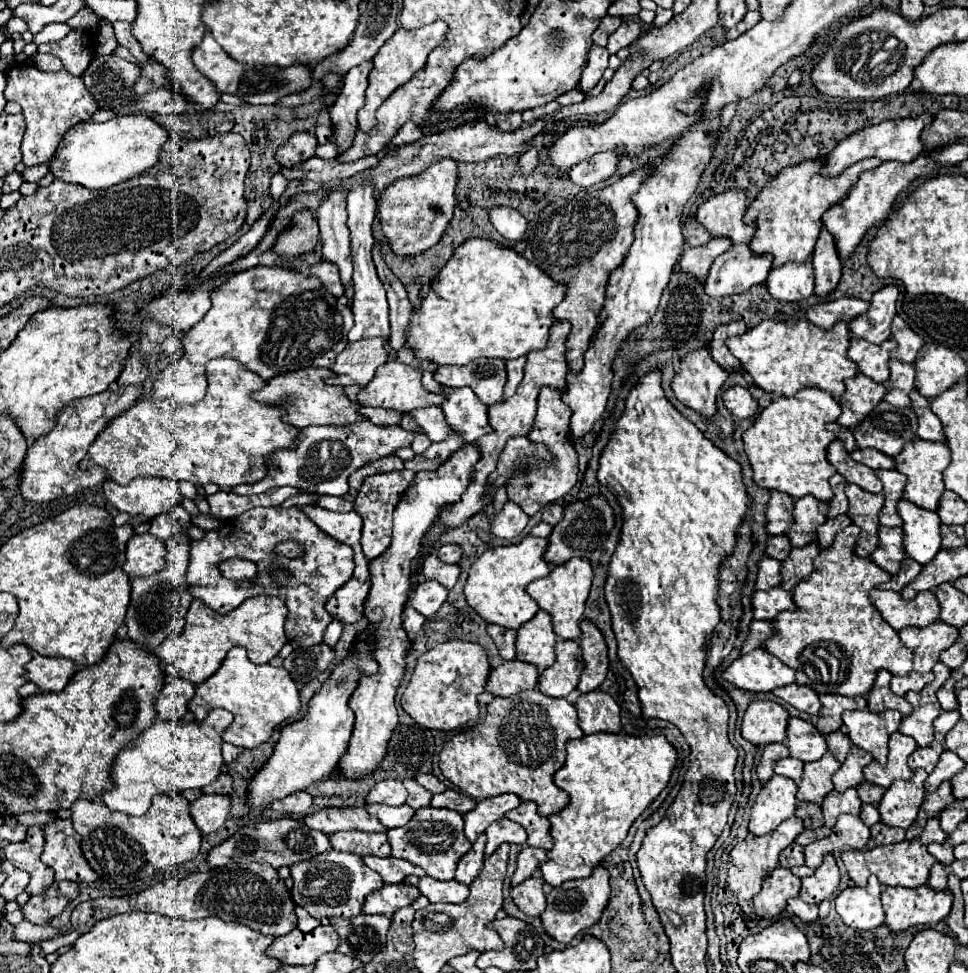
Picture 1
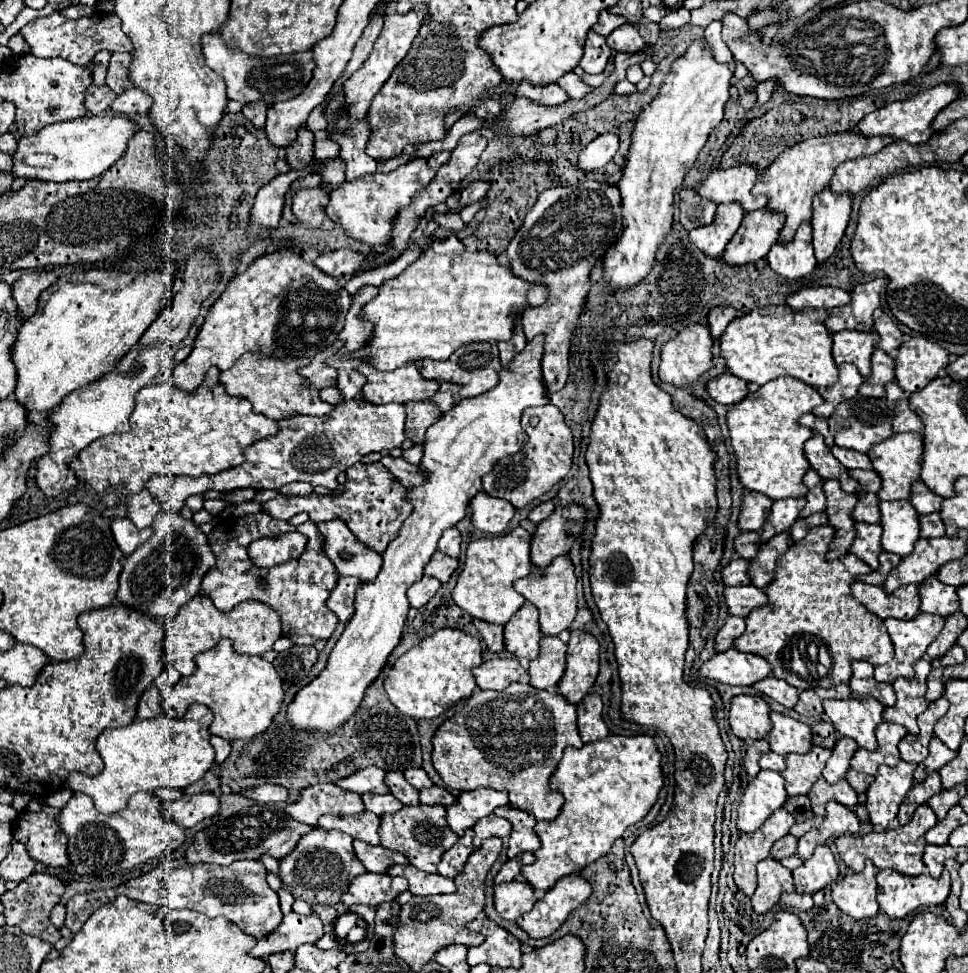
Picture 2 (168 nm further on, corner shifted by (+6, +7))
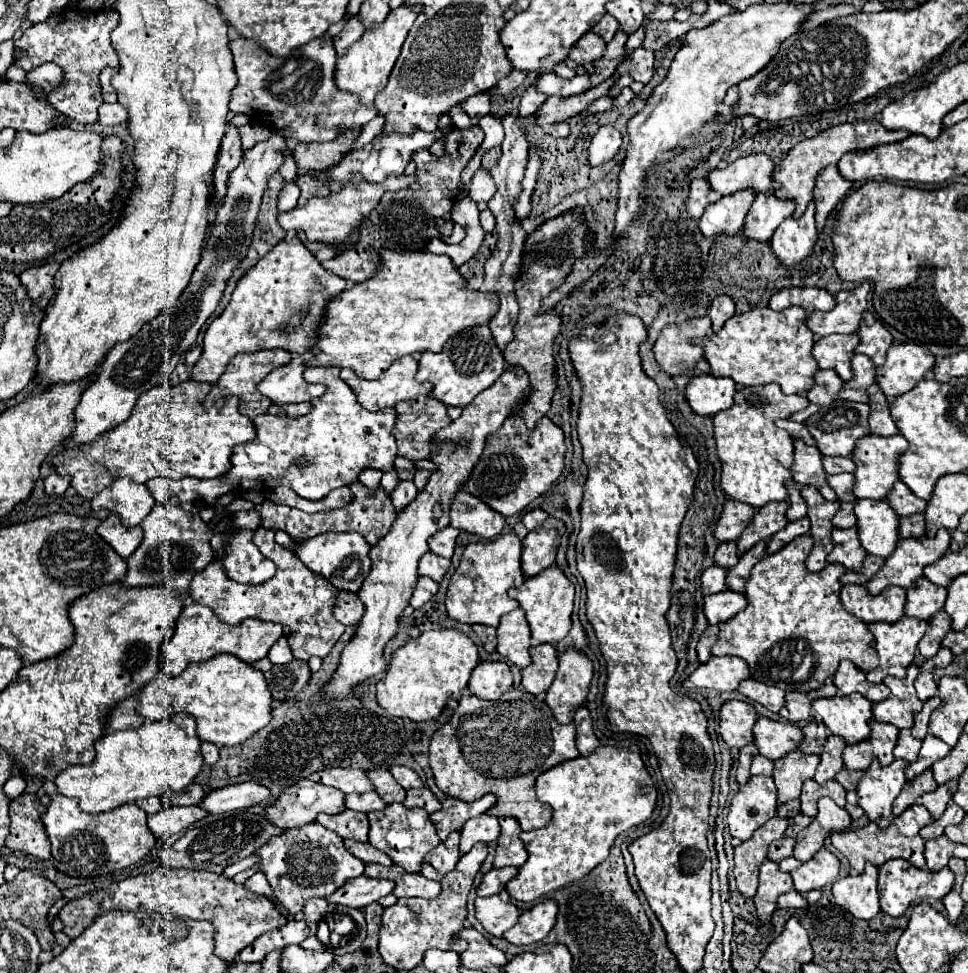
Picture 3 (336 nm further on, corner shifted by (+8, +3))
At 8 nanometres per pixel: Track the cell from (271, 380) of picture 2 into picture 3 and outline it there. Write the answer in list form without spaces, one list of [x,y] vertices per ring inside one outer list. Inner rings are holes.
[[[275,348],[275,350],[259,350],[253,354],[239,354],[235,356],[219,382],[213,386],[211,394],[217,398],[223,396],[237,396],[241,402],[259,402],[263,400],[261,392],[257,390],[257,384],[261,380],[255,380],[259,372],[267,376],[275,368],[281,368],[289,362],[291,354],[287,350]]]

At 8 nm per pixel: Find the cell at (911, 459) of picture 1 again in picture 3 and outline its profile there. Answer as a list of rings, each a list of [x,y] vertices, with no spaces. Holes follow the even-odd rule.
[[[871,434],[857,444],[857,448],[851,456],[851,460],[855,460],[855,464],[857,464],[857,470],[855,470],[855,478],[857,478],[855,496],[857,498],[885,500],[885,496],[893,490],[893,484],[899,480],[899,458],[907,450],[907,444],[909,442],[901,434],[889,436],[889,438]]]

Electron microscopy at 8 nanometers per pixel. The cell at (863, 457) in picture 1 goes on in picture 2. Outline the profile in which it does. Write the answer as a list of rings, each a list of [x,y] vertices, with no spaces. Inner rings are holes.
[[[833,446],[833,448],[831,448],[831,454],[833,454],[845,468],[863,468],[863,470],[869,470],[869,468],[871,468],[869,456],[857,452],[857,450],[845,450],[845,448]]]

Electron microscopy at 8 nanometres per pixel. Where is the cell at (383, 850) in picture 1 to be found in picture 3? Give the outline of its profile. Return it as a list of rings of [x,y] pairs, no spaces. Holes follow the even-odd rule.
[[[345,810],[341,814],[329,816],[329,814],[319,814],[317,822],[333,832],[337,832],[341,838],[353,838],[359,842],[369,842],[369,822],[367,814]]]

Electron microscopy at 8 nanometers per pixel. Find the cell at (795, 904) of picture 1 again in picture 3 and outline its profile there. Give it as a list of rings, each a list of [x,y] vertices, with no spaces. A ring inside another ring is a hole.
[[[791,890],[787,894],[781,894],[779,896],[779,908],[793,908],[793,910],[801,910],[801,908],[807,908],[807,898],[797,892],[797,890]]]

